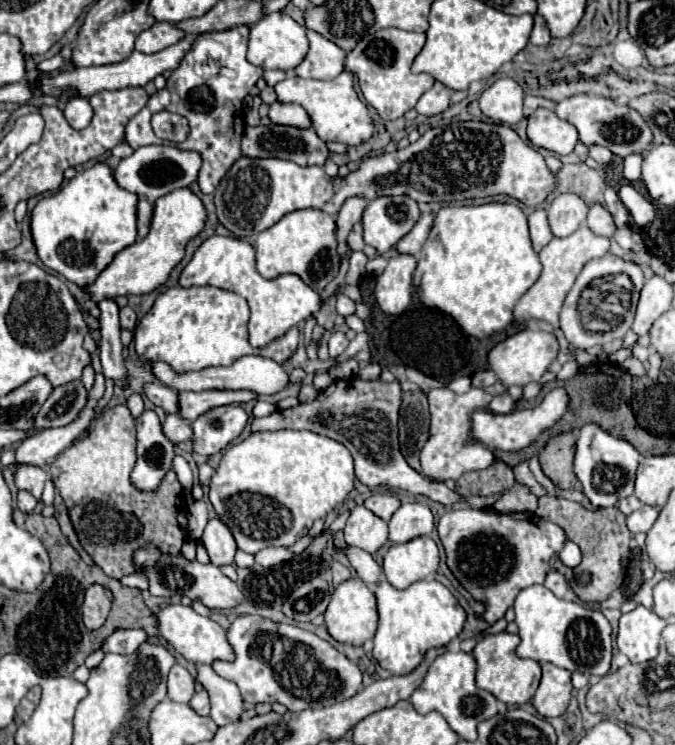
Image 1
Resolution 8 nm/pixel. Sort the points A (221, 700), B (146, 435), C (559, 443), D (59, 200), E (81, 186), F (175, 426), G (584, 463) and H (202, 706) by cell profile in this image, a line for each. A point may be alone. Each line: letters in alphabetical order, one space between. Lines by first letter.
A
B
C
D E
F
G
H

